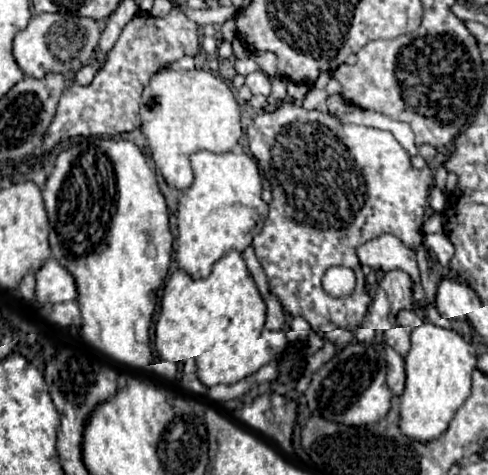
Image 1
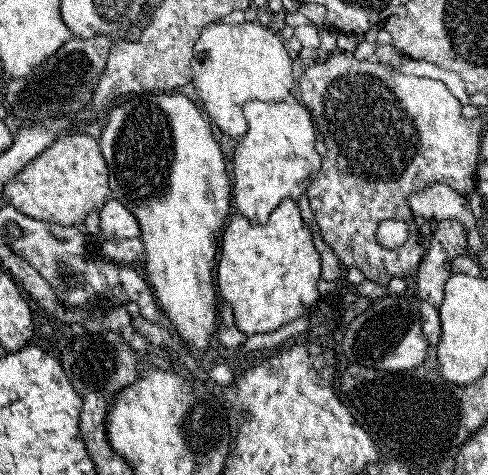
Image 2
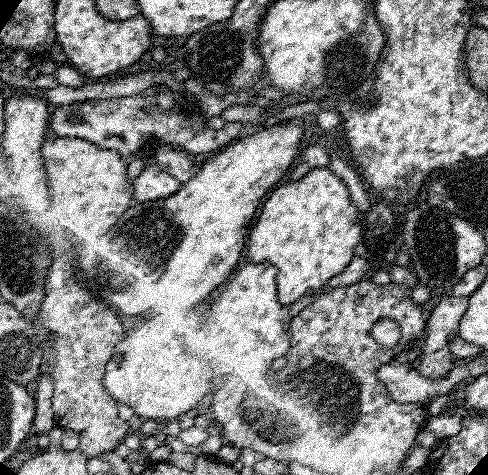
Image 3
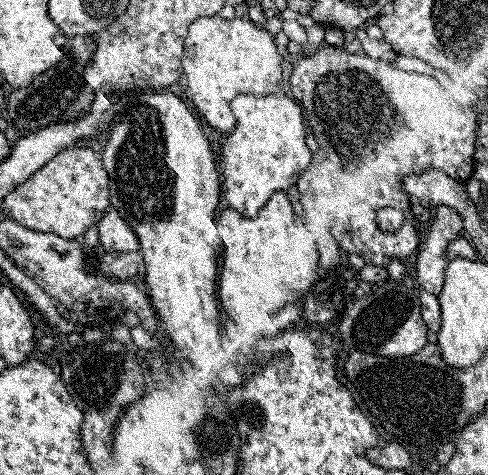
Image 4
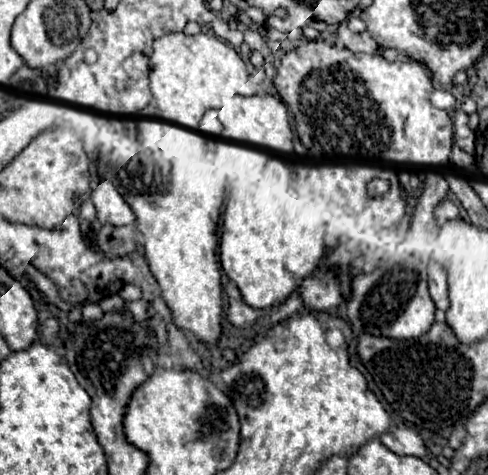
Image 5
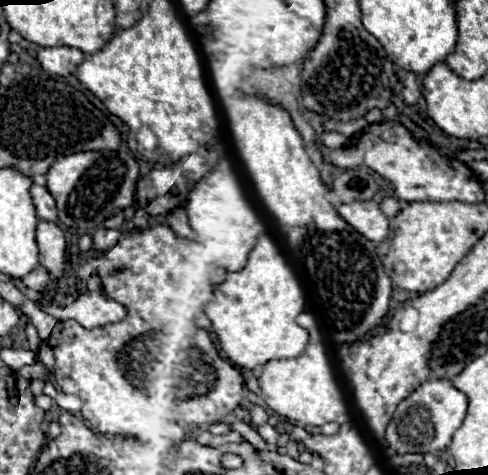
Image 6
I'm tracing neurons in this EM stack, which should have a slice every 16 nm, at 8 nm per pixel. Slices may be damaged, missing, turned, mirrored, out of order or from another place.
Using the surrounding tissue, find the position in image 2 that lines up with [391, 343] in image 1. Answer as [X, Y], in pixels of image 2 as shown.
[424, 295]

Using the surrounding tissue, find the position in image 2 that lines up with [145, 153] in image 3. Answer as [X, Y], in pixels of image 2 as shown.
[91, 241]

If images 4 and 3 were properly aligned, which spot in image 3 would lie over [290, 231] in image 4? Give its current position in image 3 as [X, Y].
[310, 279]

